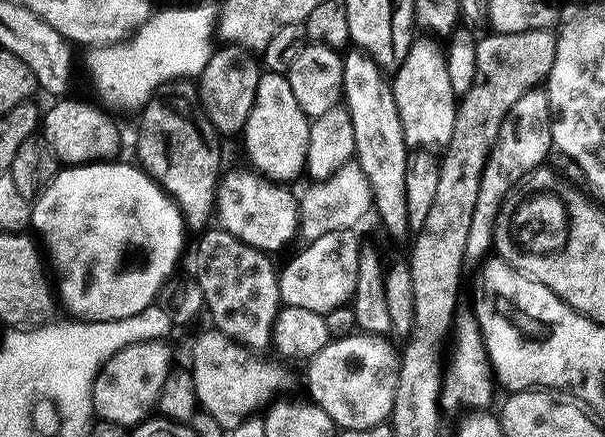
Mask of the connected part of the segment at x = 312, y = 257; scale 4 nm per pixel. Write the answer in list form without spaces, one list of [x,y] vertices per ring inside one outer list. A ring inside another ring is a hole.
[[[352,230],[336,231],[318,239],[310,239],[285,268],[280,268],[278,288],[284,306],[311,309],[324,315],[331,309],[346,306],[352,300],[359,269],[359,253],[362,250],[353,234]]]

